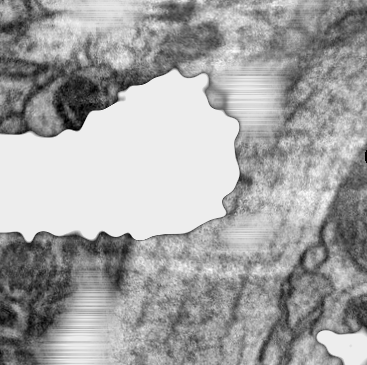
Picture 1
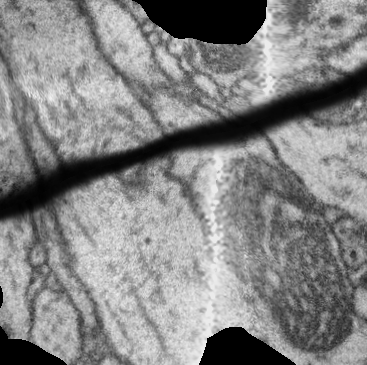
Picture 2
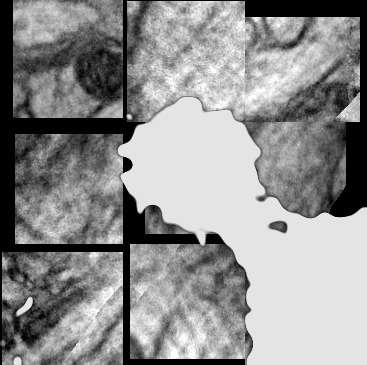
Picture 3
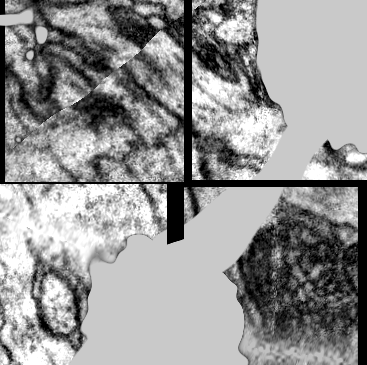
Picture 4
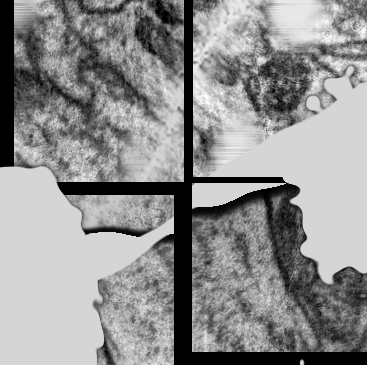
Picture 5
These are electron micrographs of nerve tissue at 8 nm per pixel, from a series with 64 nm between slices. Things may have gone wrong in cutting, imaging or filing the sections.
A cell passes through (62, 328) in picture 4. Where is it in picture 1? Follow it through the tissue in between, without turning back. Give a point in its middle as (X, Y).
(307, 291)

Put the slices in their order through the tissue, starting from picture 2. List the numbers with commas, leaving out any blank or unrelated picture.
2, 3, 4, 5, 1

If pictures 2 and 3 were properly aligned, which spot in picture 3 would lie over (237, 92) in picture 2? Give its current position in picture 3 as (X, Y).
(29, 287)

